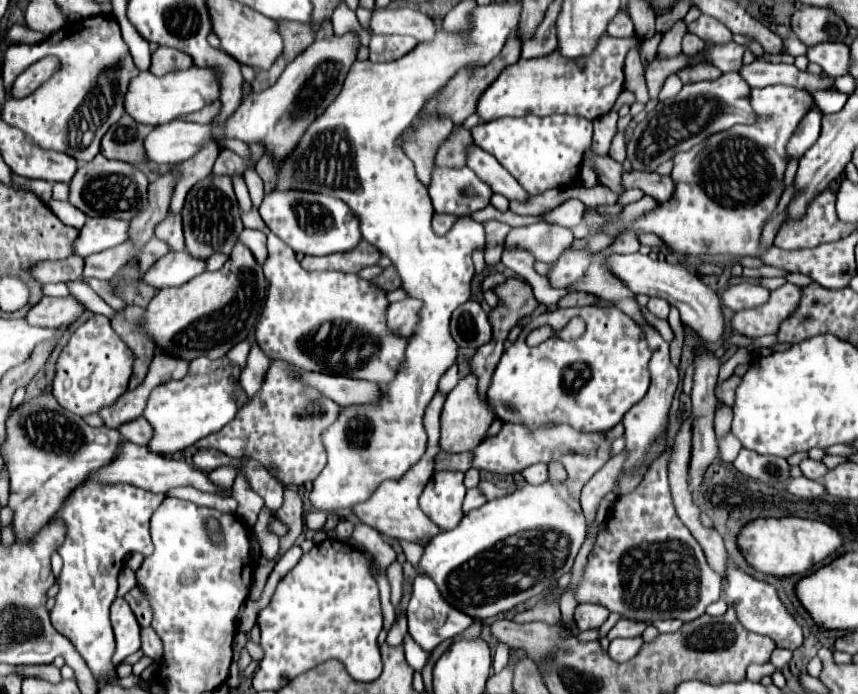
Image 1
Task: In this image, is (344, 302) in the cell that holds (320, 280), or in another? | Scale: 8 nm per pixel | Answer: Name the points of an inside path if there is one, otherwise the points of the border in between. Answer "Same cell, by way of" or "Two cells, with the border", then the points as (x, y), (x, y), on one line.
Same cell, by way of (329, 295)

